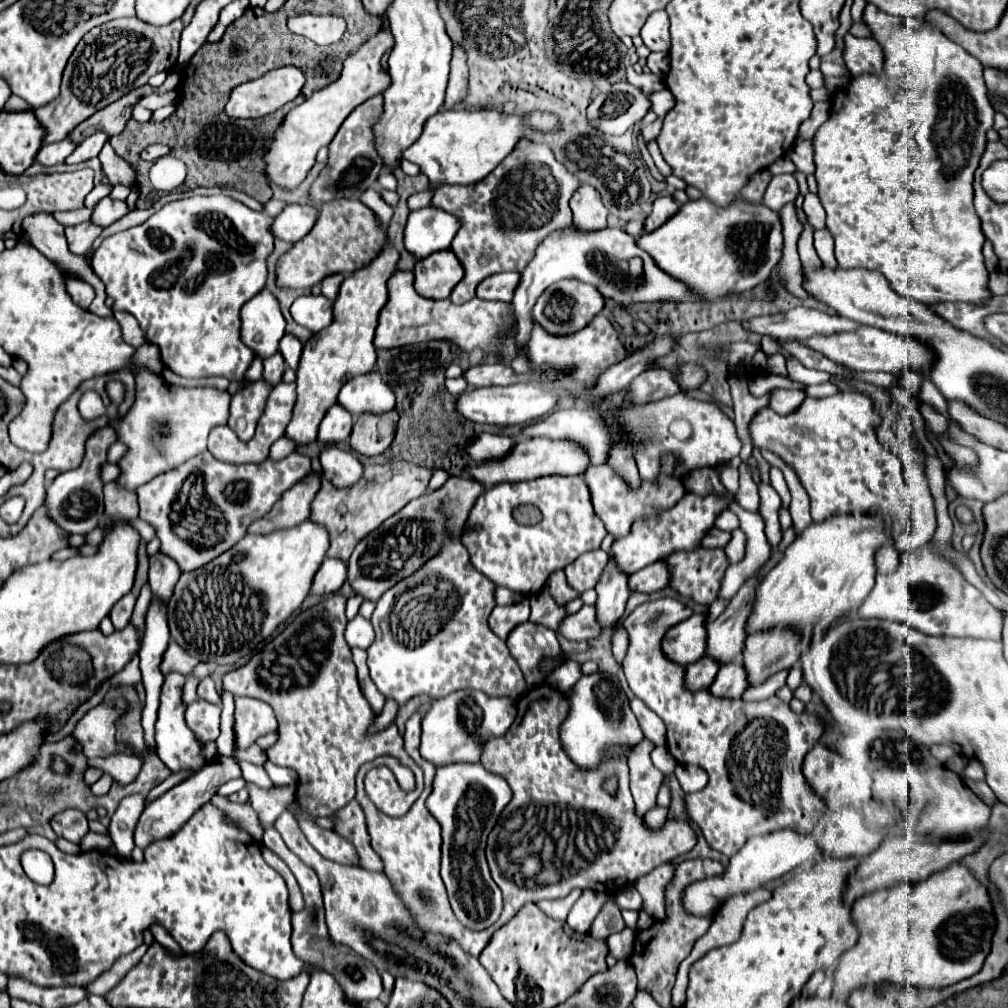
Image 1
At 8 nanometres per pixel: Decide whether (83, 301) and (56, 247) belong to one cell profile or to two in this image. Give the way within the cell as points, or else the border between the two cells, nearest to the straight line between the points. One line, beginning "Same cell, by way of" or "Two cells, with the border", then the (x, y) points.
Two cells, with the border (62, 272), (82, 278), (85, 283), (92, 285), (92, 288), (95, 290), (95, 298), (88, 309)

